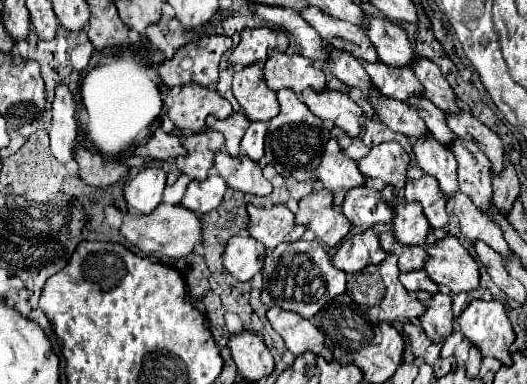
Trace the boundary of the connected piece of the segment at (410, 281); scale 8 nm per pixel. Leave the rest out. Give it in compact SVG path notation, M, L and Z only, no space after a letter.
M412 270L412 272L404 272L400 274L400 282L408 292L418 292L418 290L426 290L430 294L438 292L438 284L434 284L428 274L424 270Z

